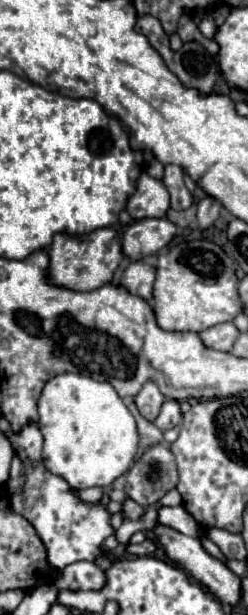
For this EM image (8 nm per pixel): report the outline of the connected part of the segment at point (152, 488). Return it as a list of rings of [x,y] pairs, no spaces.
[[[165,445],[149,447],[127,471],[125,493],[143,507],[155,505],[177,485],[175,457]]]

